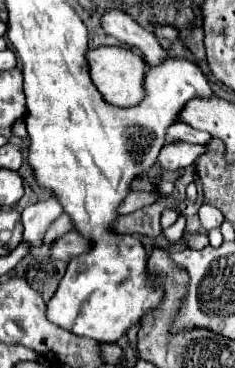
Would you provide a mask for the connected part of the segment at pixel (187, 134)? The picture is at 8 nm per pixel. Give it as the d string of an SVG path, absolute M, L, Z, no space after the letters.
M177 121L177 123L173 123L173 127L169 127L169 135L167 135L167 143L173 143L173 141L203 145L203 143L207 143L207 135L205 135L205 131L193 129L191 125Z

